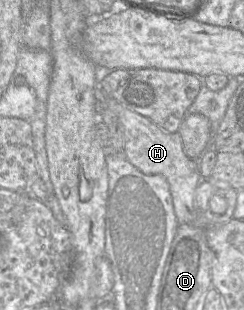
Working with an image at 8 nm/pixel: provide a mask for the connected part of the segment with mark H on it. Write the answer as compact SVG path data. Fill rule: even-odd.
M114 99L103 102L102 106L110 109L120 122L124 138L123 154L126 159L143 174L159 174L166 178L179 224L195 221L198 214L195 206L195 190L202 178L196 160L185 154L179 133L162 130L150 119L129 110Z

